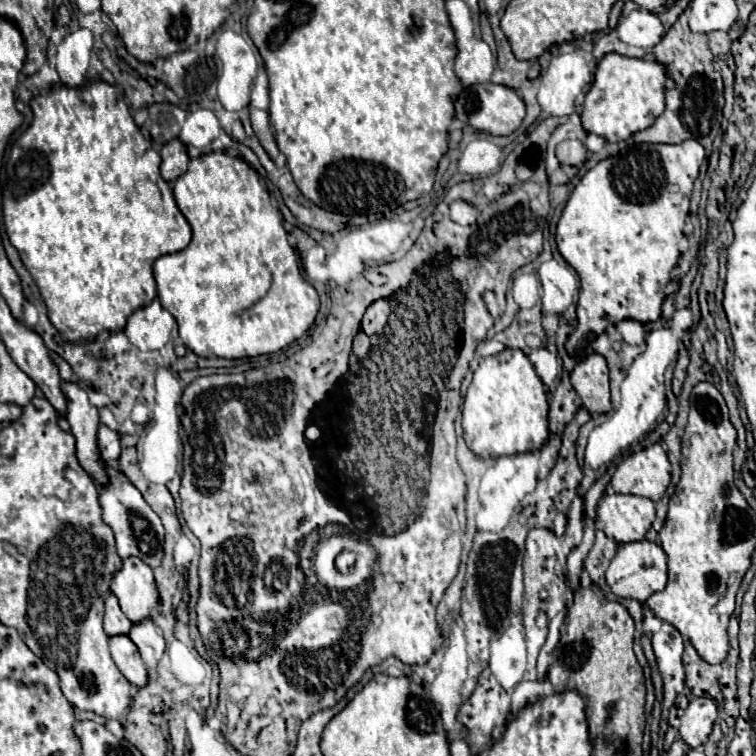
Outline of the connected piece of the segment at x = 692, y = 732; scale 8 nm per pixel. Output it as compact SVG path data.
M705 697L693 699L689 701L689 707L681 717L679 737L685 741L685 745L695 749L703 745L711 735L715 719L717 719L717 707L711 699L705 699Z

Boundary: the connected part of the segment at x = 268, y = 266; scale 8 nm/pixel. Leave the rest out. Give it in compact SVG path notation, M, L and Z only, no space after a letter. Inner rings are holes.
M213 151L189 161L189 169L173 183L173 195L193 229L193 239L183 251L159 257L153 275L159 301L177 319L185 347L199 357L241 359L275 353L299 339L315 321L319 295L303 279L295 249L287 241L281 213L271 205L255 169L243 159Z

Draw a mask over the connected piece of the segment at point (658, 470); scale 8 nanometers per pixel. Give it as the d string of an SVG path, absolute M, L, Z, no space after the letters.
M661 445L629 455L617 465L611 479L615 493L631 493L659 501L671 483L671 463Z

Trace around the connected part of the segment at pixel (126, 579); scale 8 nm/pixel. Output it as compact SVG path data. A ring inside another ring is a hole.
M139 557L123 559L123 567L111 579L111 591L119 597L123 613L133 623L149 617L151 609L159 603L153 571Z

